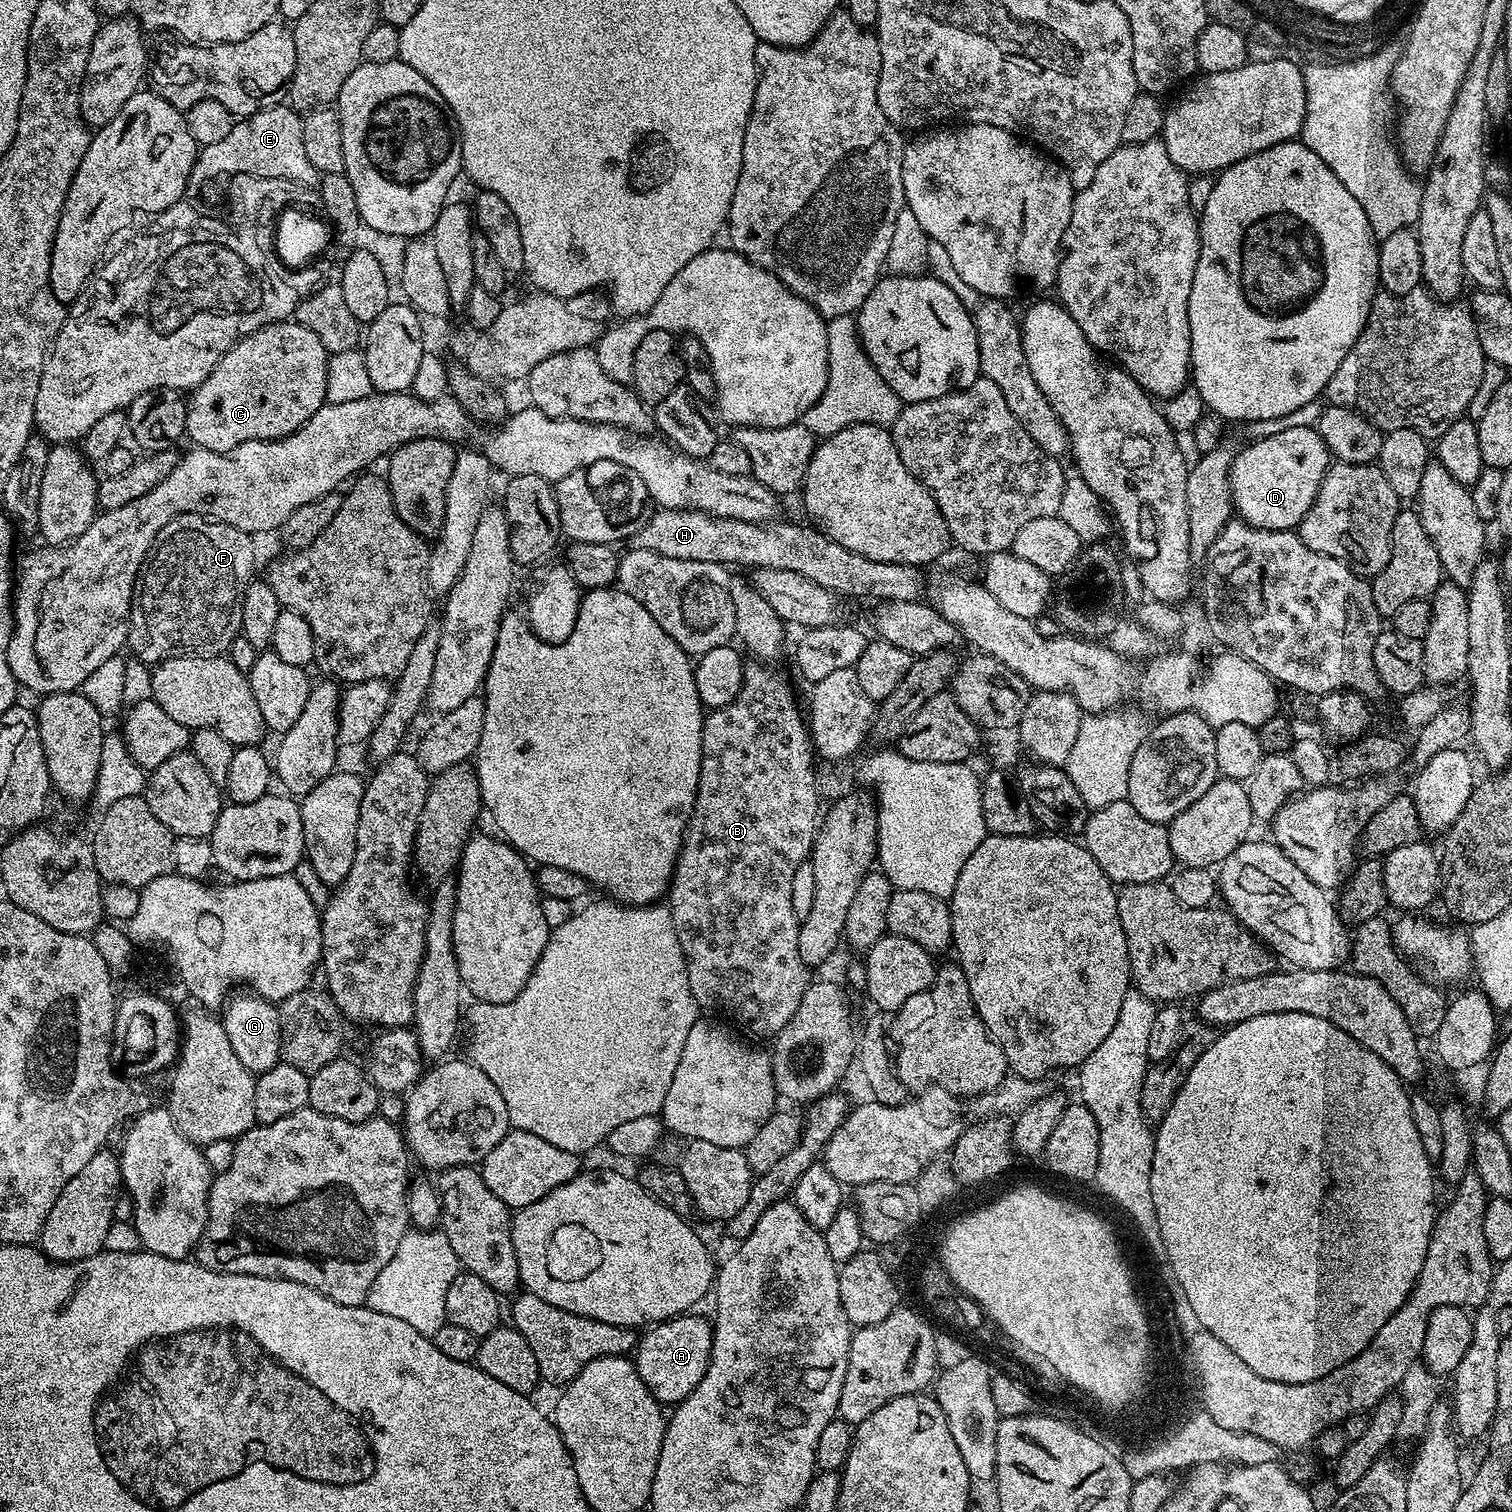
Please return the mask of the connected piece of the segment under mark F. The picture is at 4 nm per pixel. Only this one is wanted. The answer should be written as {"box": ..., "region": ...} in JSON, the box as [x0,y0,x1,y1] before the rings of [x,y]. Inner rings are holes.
{"box":[126,516,256,666],"region":[[[176,516],[166,522],[154,538],[138,580],[138,599],[132,610],[126,641],[127,647],[132,647],[131,655],[149,666],[176,656],[223,657],[241,635],[242,602],[254,579],[252,567],[256,564],[252,540],[247,532],[203,516]]]}

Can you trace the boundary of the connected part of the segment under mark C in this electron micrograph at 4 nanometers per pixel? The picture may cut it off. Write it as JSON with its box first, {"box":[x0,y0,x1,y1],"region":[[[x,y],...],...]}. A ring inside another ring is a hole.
{"box":[186,322,330,452],"region":[[[281,322],[278,324],[268,324],[265,328],[259,328],[253,332],[251,336],[244,336],[238,341],[228,353],[222,357],[214,366],[214,370],[204,379],[201,384],[191,393],[190,399],[187,401],[188,417],[186,418],[186,436],[191,443],[198,448],[205,448],[211,452],[229,452],[238,446],[242,446],[246,442],[254,442],[255,440],[281,440],[284,436],[289,436],[298,431],[315,412],[328,400],[328,361],[330,354],[324,348],[322,338],[318,338],[318,334],[314,334],[314,330],[310,330],[306,326],[295,322]]]}

